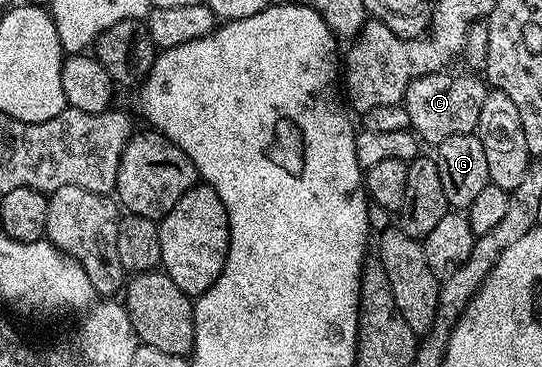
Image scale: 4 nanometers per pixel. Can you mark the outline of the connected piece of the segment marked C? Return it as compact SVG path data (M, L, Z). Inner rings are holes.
M442 70L418 77L410 81L404 94L402 106L410 113L411 130L425 144L438 145L446 141L446 137L473 134L478 125L478 113L482 113L482 101L486 101L489 93L485 80L475 74L448 74L447 70Z

